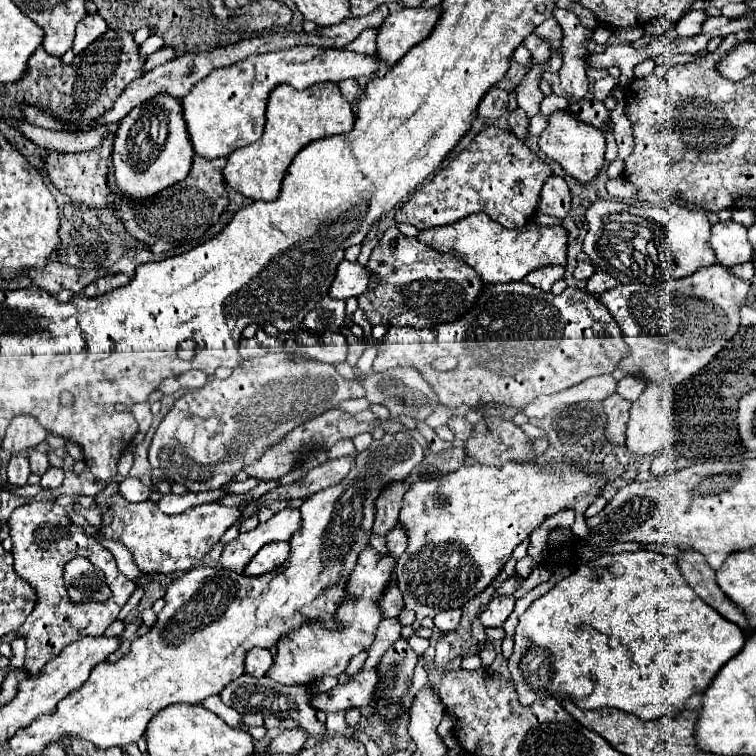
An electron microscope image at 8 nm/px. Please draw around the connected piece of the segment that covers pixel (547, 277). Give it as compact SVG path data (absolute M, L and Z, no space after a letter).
M542 267L540 271L534 271L532 275L528 275L526 283L530 283L530 285L548 293L552 289L552 285L558 279L562 279L562 275L564 275L564 267Z

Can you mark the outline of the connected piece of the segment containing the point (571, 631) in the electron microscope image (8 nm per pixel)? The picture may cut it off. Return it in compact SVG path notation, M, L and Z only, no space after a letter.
M634 551L634 553L606 553L600 557L594 557L592 563L582 563L572 575L564 577L562 581L558 581L548 593L544 593L542 597L538 597L528 611L520 617L516 633L514 633L514 653L510 657L510 673L512 679L516 683L516 693L522 705L532 705L538 699L544 697L556 697L556 699L572 699L578 707L584 709L598 709L598 707L614 707L626 713L632 713L640 719L658 719L664 715L676 715L688 697L692 697L694 693L702 693L710 681L716 677L716 673L720 671L722 665L726 665L734 655L738 655L744 647L744 633L740 631L740 627L736 627L734 623L728 623L724 617L718 615L718 611L712 611L712 607L708 607L694 591L692 587L688 587L688 583L684 581L678 563L658 551Z

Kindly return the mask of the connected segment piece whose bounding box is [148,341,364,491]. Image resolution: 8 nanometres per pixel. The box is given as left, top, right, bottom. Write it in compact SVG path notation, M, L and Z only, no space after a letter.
M238 341L238 355L242 357L242 361L228 379L208 381L204 387L188 391L174 403L172 411L162 419L150 443L148 461L152 467L158 467L166 477L174 479L176 483L182 483L188 491L220 489L224 483L230 483L238 471L242 471L244 463L256 461L264 451L268 451L268 447L272 447L272 443L276 443L276 439L292 431L292 427L298 427L306 419L320 415L320 411L336 407L340 401L364 397L364 387L344 379L334 365L308 361L298 350L295 353L287 353L284 351L284 342L283 351L278 353L271 353L265 347L262 349L264 355L254 355L246 359L240 353Z

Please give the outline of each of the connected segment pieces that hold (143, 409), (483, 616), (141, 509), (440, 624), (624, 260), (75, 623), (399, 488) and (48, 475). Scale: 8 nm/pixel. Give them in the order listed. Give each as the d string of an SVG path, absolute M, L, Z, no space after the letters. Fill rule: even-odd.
M136 403L134 407L132 407L132 413L134 413L134 417L136 417L136 421L138 421L138 429L140 429L140 433L146 433L148 429L150 429L150 425L152 425L152 413L150 413L150 403Z
M496 597L488 603L486 611L480 613L480 623L484 627L502 627L502 623L508 619L508 615L514 611L514 597Z
M108 483L102 493L96 495L96 503L102 509L102 533L108 539L120 541L132 553L136 565L152 575L152 573L174 573L174 571L190 571L220 537L240 521L242 507L228 507L220 503L202 503L180 515L166 515L158 509L154 501L130 503L122 499L118 493L118 483Z
M448 609L448 611L440 611L436 617L434 617L434 627L440 629L440 631L452 631L458 627L460 623L460 617L462 617L462 611L460 609Z
M596 201L588 213L588 235L584 239L584 253L590 257L590 263L620 283L644 283L644 285L654 285L654 283L664 283L680 277L688 277L696 273L702 267L710 267L716 263L716 255L710 247L710 221L704 211L698 209L688 209L676 203L670 203L666 207L656 207L656 205L628 205L622 201Z
M30 501L18 507L10 517L10 537L14 543L14 569L20 573L24 581L34 585L38 593L38 603L28 619L20 625L18 633L26 637L26 663L24 671L28 677L42 671L42 667L54 659L66 645L78 641L86 635L100 637L106 627L116 621L120 609L126 605L130 595L134 593L136 585L128 581L116 567L116 561L108 549L104 549L94 537L86 537L84 529L74 525L66 511L56 505L54 501ZM74 557L86 557L94 567L98 567L106 583L112 591L112 597L100 605L82 603L76 605L70 601L66 585L64 585L64 565Z
M394 481L388 487L382 489L378 499L374 501L376 519L374 519L374 533L376 535L388 535L388 531L396 525L398 513L402 507L402 497L408 491L408 481Z
M50 467L50 469L42 475L40 485L42 485L44 489L56 489L56 487L62 485L62 479L64 479L62 469L54 469L54 467Z

